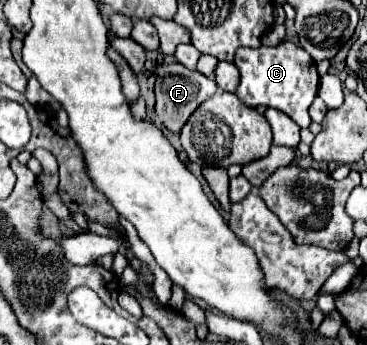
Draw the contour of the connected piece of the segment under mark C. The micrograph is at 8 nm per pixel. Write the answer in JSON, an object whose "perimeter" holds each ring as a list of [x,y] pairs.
{"perimeter":[[[284,40],[278,46],[260,46],[260,48],[238,48],[234,56],[234,64],[240,70],[240,86],[236,90],[236,96],[250,108],[276,108],[288,114],[300,128],[308,128],[310,116],[308,108],[316,98],[318,88],[318,70],[314,60],[310,60],[310,54]]]}

